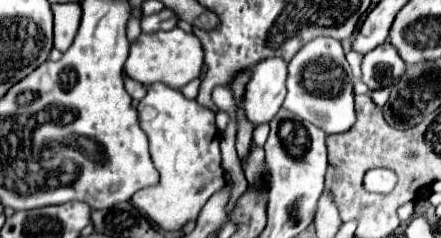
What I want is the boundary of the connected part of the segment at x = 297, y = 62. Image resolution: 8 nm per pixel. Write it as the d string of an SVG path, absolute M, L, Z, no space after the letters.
M318 38L306 44L288 64L288 94L284 108L306 122L312 122L326 134L346 132L354 124L354 88L352 70L346 62L342 44L330 38Z

